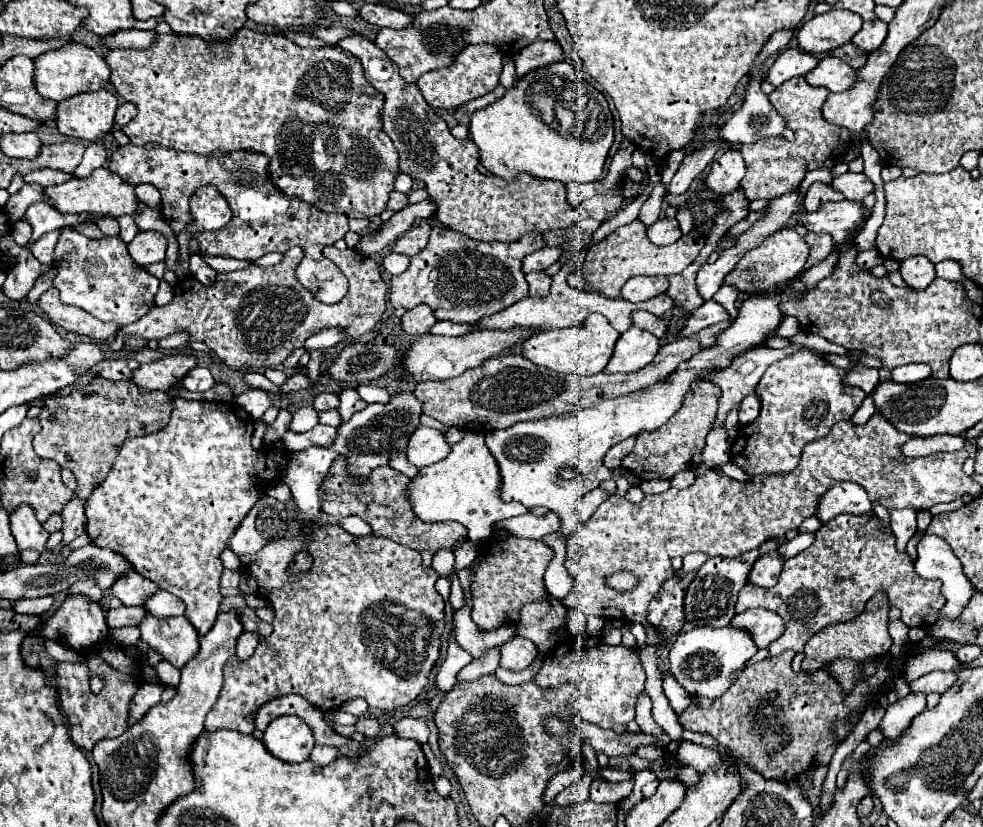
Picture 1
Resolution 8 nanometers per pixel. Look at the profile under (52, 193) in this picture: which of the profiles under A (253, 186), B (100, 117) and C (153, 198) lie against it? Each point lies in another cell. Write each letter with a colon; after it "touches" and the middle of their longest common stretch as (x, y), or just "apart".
A: touches (119, 176)
B: apart
C: touches (135, 193)

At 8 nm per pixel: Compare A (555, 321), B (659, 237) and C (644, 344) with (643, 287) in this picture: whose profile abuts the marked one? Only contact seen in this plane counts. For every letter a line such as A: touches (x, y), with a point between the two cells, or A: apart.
A: touches (642, 300)
B: apart
C: apart

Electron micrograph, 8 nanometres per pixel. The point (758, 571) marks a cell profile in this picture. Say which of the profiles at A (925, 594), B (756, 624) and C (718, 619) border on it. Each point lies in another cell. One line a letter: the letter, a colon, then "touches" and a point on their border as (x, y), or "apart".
A: touches (773, 585)
B: apart
C: touches (751, 569)

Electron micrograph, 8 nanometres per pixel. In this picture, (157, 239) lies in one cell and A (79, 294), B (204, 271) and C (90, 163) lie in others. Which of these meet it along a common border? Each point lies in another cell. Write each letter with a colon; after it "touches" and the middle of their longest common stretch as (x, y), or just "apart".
A: touches (132, 257)
B: apart
C: apart

